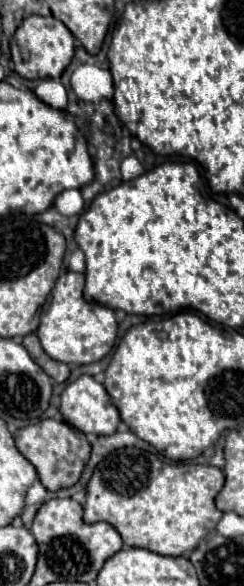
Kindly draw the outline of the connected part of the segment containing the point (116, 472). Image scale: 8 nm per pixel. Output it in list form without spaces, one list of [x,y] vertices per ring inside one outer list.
[[[120,448],[96,466],[88,482],[84,522],[112,524],[128,546],[140,546],[164,556],[182,556],[208,534],[216,534],[222,512],[216,508],[214,498],[222,486],[224,472],[216,466],[168,464],[152,452]]]

